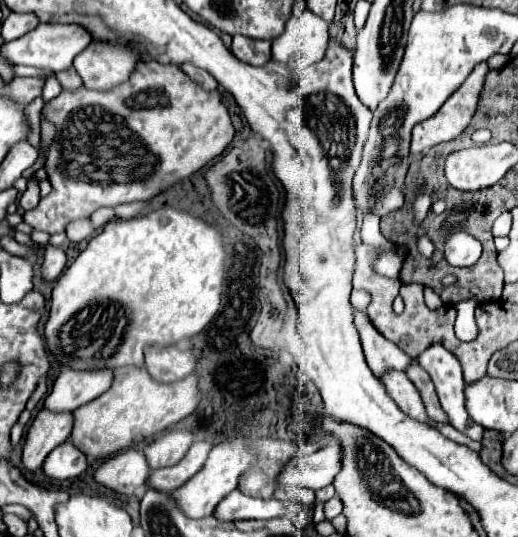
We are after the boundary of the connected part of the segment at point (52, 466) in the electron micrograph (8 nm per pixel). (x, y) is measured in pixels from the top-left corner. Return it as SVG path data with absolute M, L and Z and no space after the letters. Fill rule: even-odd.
M70 441L58 445L42 465L42 471L50 479L72 479L78 477L88 467L88 459L82 451L78 451Z

